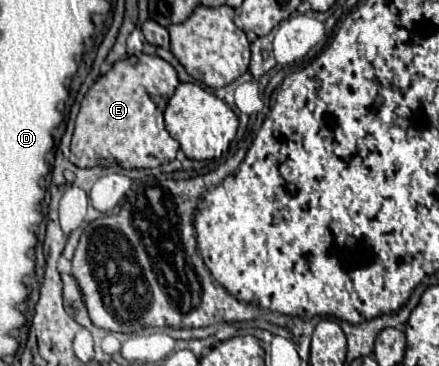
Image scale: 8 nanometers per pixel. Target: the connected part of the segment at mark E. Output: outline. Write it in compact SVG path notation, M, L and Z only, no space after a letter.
M141 53L139 57L131 55L123 61L117 61L107 75L103 75L89 87L89 91L81 101L81 109L75 121L75 133L71 141L71 157L69 157L71 163L77 167L117 163L125 169L143 169L143 167L159 167L163 163L173 161L175 153L179 151L179 143L167 133L163 125L163 111L169 97L175 93L177 85L179 79L173 65L169 65L161 57Z

